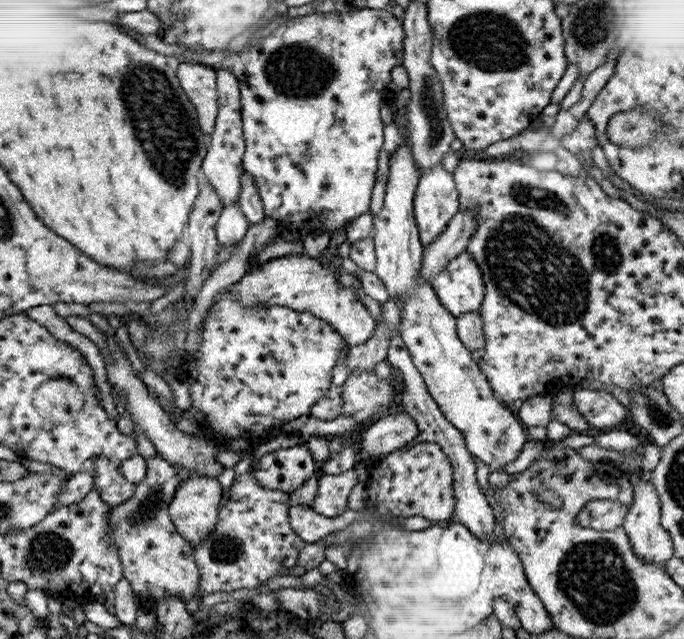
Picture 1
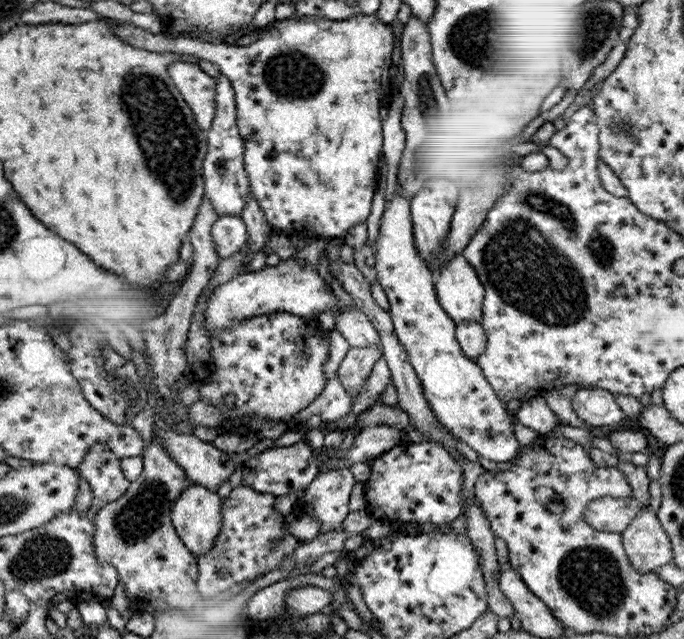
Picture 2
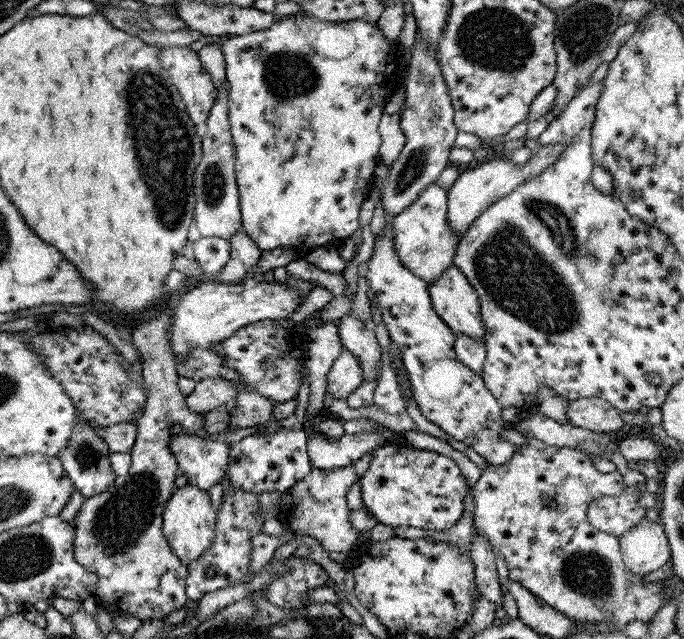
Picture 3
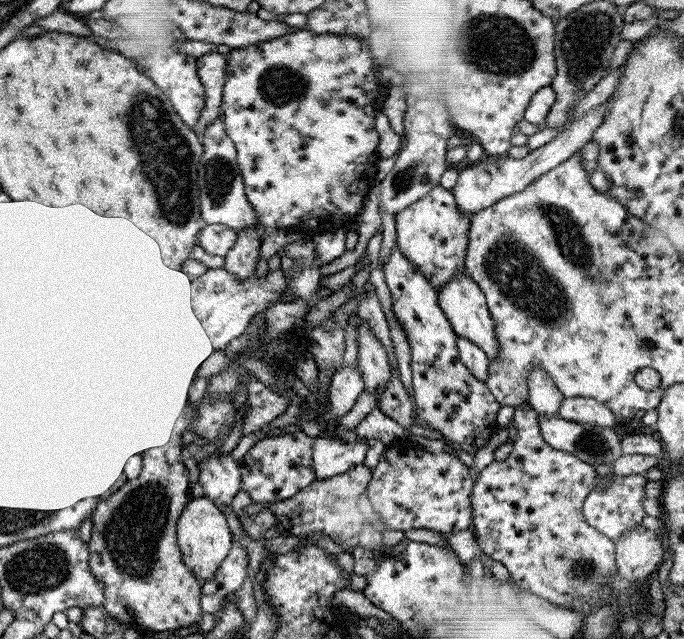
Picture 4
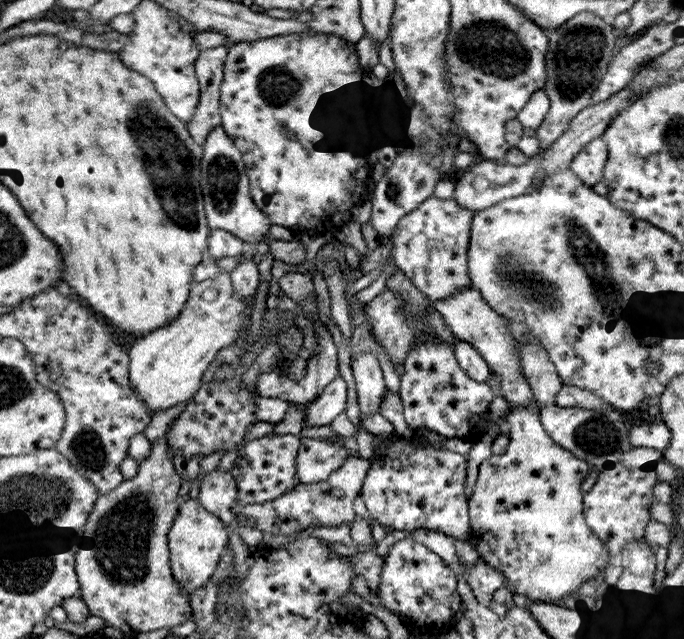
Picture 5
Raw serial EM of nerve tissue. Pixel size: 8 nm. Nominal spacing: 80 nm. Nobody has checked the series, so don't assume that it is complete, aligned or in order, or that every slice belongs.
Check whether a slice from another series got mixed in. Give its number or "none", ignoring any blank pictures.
none

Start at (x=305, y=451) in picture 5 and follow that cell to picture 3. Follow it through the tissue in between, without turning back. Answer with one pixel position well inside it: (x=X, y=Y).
(x=323, y=453)

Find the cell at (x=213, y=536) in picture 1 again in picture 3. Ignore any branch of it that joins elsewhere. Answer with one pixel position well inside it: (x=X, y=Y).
(x=226, y=561)

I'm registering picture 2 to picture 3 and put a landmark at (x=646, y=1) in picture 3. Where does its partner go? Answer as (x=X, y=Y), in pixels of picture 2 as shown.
(x=646, y=12)

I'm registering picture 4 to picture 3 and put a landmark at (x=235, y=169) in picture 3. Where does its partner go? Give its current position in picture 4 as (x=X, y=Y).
(x=239, y=160)

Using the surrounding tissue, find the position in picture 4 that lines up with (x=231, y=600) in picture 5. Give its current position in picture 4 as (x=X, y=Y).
(x=239, y=603)

